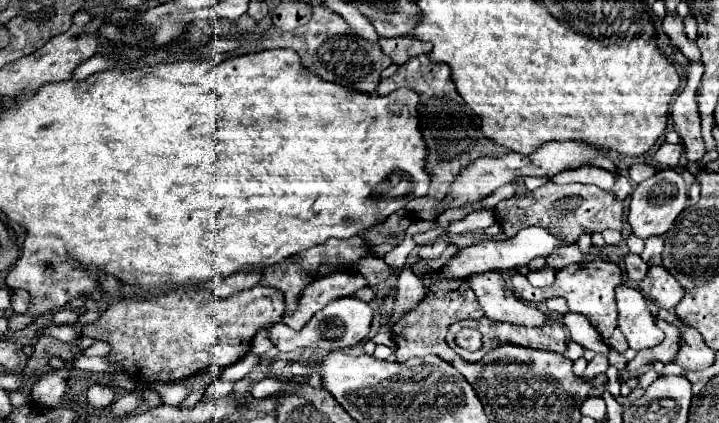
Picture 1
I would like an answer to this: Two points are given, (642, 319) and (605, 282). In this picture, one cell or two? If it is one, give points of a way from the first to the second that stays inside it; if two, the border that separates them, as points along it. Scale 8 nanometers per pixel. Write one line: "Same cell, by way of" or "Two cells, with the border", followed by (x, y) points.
Two cells, with the border (623, 285), (616, 288), (618, 326), (619, 329), (622, 331), (622, 334), (624, 334), (625, 339), (628, 341), (629, 347)

